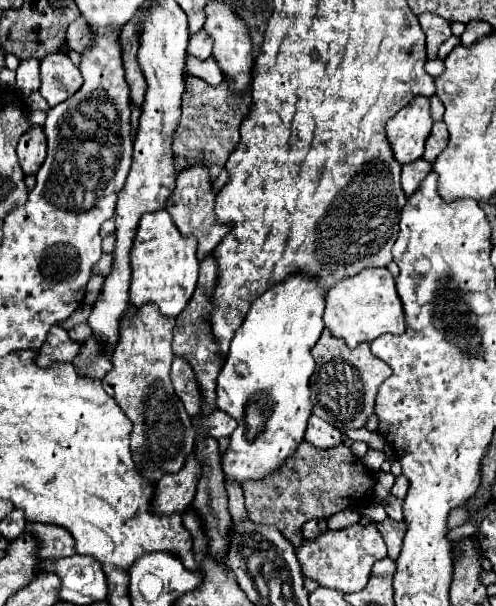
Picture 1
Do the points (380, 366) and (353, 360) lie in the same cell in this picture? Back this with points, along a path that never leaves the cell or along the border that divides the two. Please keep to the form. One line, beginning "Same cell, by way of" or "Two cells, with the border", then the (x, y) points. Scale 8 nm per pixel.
Same cell, by way of (376, 370)

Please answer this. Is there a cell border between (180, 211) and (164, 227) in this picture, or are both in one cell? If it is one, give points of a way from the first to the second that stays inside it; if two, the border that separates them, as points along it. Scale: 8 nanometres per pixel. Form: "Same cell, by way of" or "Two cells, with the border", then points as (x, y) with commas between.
Two cells, with the border (164, 209), (170, 214), (172, 222), (174, 222), (176, 228), (185, 237), (192, 235), (197, 238), (196, 256), (199, 261)

